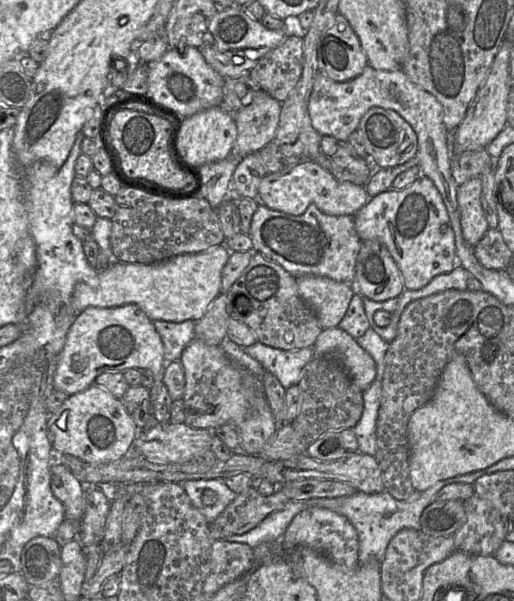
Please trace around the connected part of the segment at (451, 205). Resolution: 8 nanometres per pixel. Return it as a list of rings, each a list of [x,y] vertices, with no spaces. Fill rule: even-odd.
[[[367,65],[359,76],[345,82],[337,82],[319,72],[309,98],[308,112],[312,126],[321,136],[348,140],[350,134],[358,129],[361,118],[372,107],[394,110],[415,131],[418,151],[414,158],[418,160],[421,175],[434,183],[445,204],[454,236],[461,238],[459,186],[451,172],[448,131],[443,122],[443,107],[435,96],[414,84],[402,69],[376,70]]]

